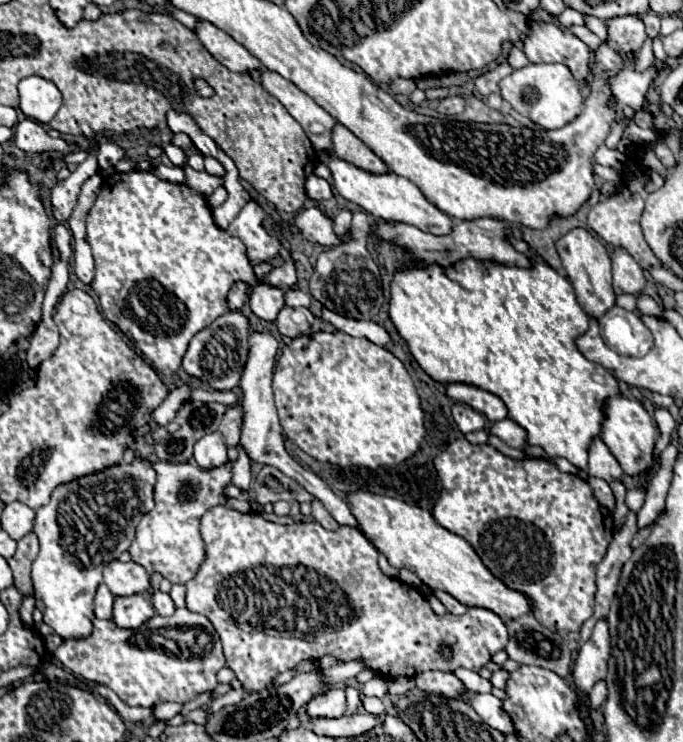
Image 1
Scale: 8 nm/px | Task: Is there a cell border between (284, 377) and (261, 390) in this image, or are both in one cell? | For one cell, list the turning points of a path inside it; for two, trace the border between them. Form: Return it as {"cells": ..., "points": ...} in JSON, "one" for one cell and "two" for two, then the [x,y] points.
{"cells":"two","points":[[280,351],[274,369],[272,389],[274,392],[274,403],[281,423],[282,433],[284,433],[284,437],[286,439]]}

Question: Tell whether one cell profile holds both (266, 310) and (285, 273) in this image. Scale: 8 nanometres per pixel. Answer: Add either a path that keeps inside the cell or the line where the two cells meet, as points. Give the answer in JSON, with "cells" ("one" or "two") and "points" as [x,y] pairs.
{"cells":"two","points":[[262,283],[268,283],[268,285],[271,285],[272,287],[287,290]]}

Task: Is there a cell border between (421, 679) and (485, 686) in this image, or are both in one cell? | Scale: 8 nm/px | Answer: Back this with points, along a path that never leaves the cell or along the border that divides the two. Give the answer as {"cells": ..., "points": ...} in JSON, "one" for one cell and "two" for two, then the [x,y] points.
{"cells":"two","points":[[453,673],[459,680],[461,680],[461,682],[463,682],[466,690]]}

